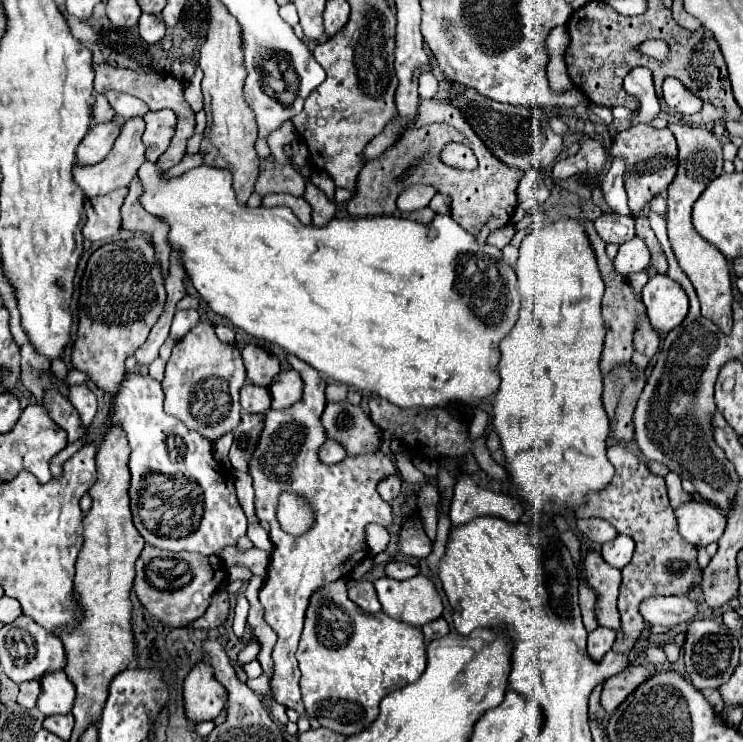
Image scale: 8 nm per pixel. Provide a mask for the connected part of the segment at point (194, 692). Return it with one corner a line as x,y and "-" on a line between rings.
201,661
189,671
183,685
183,701
187,717
195,723
211,721
223,711
227,689
213,677
213,667
209,663

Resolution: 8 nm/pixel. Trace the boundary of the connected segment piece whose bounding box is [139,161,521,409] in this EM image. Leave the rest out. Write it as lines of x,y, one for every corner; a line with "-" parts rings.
145,161
141,165
139,177
145,187
141,203
151,215
169,221
171,225
169,241
173,249
179,249
183,253
183,263
185,263
189,281
199,291
199,295
209,303
209,307
215,313
231,319
233,325
241,327
253,337
267,339
271,343
281,345
287,353
299,357
301,361
317,369
319,373
325,373
327,377
339,383
377,393
379,397
403,409
413,409
413,407
435,409
435,407
447,407
449,403
463,403
469,407
477,407
483,399
497,393
499,389
499,381
497,381
499,341
509,333
509,329
517,321
517,313
521,307
521,299
517,291
517,277
515,277
515,271
503,261
501,249
491,247
487,243
479,245
477,237
467,233
459,223
455,223
451,215
435,215
431,223
425,223
425,225
419,221
401,219
395,215
393,217
381,215
381,217
359,217
359,219
343,217
343,219
331,219
325,227
315,227
315,225
305,227
287,207
271,207
271,209
267,207
251,209
247,205
241,207
233,195
233,187
231,187
231,179
227,171
201,165
171,181
161,181
159,175
161,175
161,169
155,163

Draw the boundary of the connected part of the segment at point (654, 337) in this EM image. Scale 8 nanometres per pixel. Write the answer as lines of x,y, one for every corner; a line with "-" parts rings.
643,315
637,321
637,329
635,329
635,339
633,339
633,347
641,353
645,353
647,357
653,357
659,349
659,333
653,329
651,321
647,315

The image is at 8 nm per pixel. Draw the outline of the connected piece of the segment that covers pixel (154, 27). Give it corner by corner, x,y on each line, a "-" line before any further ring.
143,13
141,19
139,19
139,29
141,29
141,37
145,43
149,45
155,45
159,43
163,37
165,37
165,23
161,17
155,17
155,15
149,15
149,13

